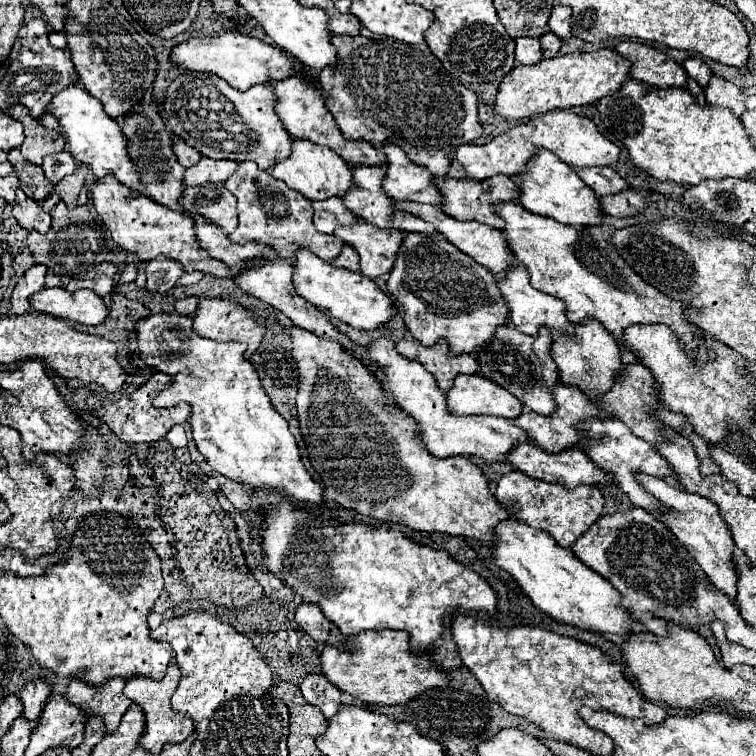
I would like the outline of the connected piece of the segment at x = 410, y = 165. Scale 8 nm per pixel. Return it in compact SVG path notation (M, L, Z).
M384 144L382 152L388 158L384 190L394 200L412 200L424 202L432 206L440 206L444 202L440 188L434 184L434 176L428 168L414 164L402 148L394 144Z

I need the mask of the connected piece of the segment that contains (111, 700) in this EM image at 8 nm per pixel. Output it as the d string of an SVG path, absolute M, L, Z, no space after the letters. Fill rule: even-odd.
M116 676L114 680L106 680L102 688L90 688L90 684L84 684L84 680L72 678L66 690L66 698L74 704L80 704L82 710L90 716L100 714L106 722L106 732L112 734L118 728L120 718L132 704L132 700L122 692L124 684L126 680Z

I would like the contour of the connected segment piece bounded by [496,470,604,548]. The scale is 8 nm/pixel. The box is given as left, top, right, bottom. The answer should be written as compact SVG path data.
M512 470L500 478L496 488L496 498L520 522L546 530L560 546L568 546L568 548L576 542L580 534L584 534L600 518L604 508L604 496L594 486L578 486L574 490L568 490L560 484L534 480L520 470Z

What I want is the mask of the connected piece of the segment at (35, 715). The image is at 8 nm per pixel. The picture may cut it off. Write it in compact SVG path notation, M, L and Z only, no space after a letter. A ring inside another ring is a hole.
M44 678L30 680L24 686L20 698L22 698L22 704L24 704L24 716L28 720L38 720L40 718L42 708L46 704L48 696L50 696L50 688L52 688L52 684L48 680L44 680Z

